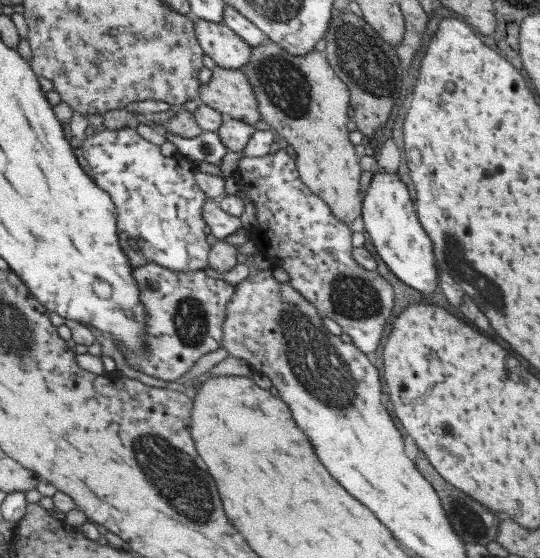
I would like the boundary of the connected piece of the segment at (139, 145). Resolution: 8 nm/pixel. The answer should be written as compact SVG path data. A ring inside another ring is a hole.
M135 128L100 131L83 142L83 157L94 172L95 182L111 193L112 202L119 211L119 238L134 268L154 262L177 272L199 272L210 267L211 246L206 237L207 220L204 209L208 196L196 181L196 162L177 154L164 157L160 145L144 139ZM134 237L141 252L130 247L128 239Z

